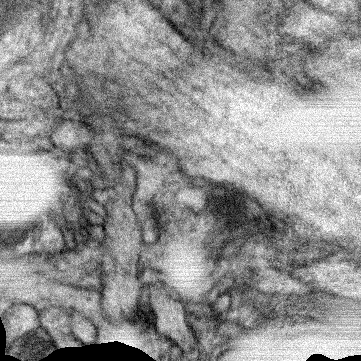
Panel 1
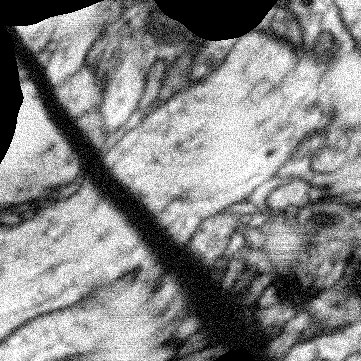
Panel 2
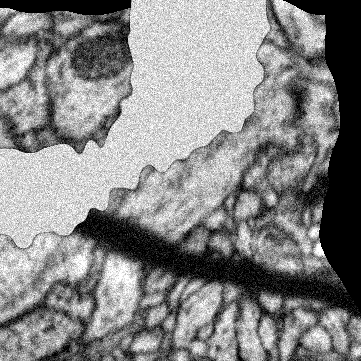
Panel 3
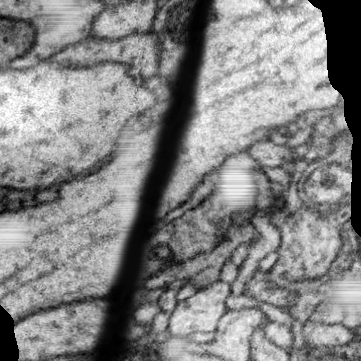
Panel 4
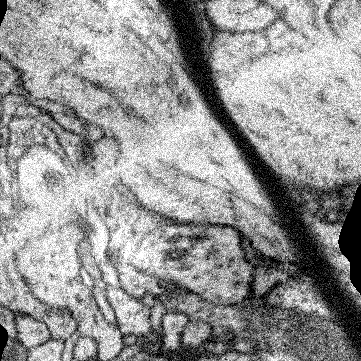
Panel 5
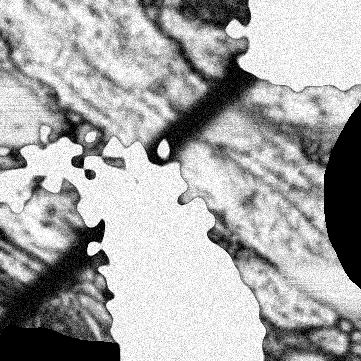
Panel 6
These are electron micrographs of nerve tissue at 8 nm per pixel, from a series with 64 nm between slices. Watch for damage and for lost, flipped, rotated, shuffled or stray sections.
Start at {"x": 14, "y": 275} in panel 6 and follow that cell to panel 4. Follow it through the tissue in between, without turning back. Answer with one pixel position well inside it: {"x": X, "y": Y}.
{"x": 329, "y": 313}

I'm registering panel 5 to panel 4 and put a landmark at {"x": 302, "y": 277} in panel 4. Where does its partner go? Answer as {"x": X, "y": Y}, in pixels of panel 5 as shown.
{"x": 58, "y": 296}

